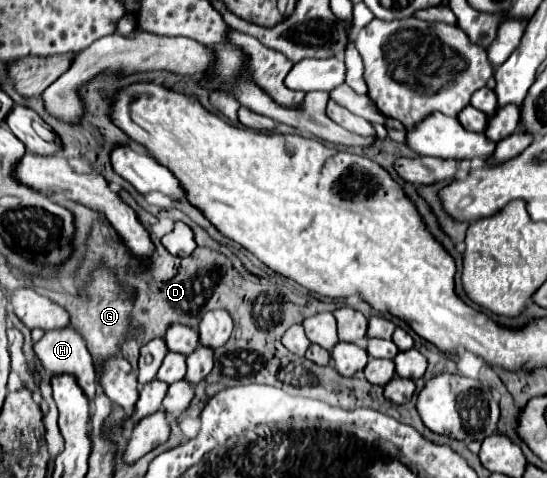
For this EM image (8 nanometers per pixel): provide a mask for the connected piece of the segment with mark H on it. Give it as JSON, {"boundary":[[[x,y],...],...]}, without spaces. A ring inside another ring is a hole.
{"boundary":[[[73,328],[47,330],[45,336],[35,342],[35,352],[41,364],[51,370],[51,374],[69,372],[75,374],[79,386],[89,400],[95,396],[95,366],[85,338]]]}

